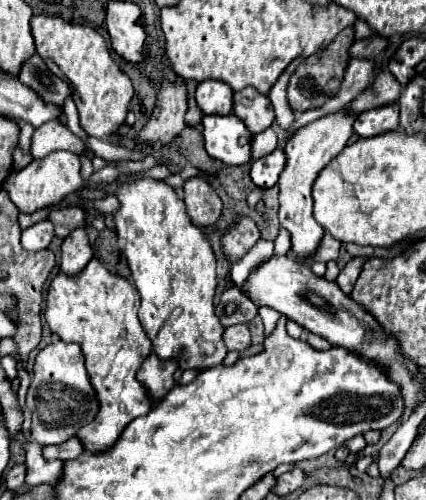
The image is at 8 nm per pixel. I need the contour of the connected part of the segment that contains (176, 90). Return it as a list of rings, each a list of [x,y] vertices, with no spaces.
[[[175,74],[175,80],[167,80],[161,76],[161,90],[157,96],[155,110],[145,124],[145,128],[137,134],[137,138],[145,144],[167,144],[171,142],[185,126],[185,114],[187,114],[187,82],[179,74]]]

